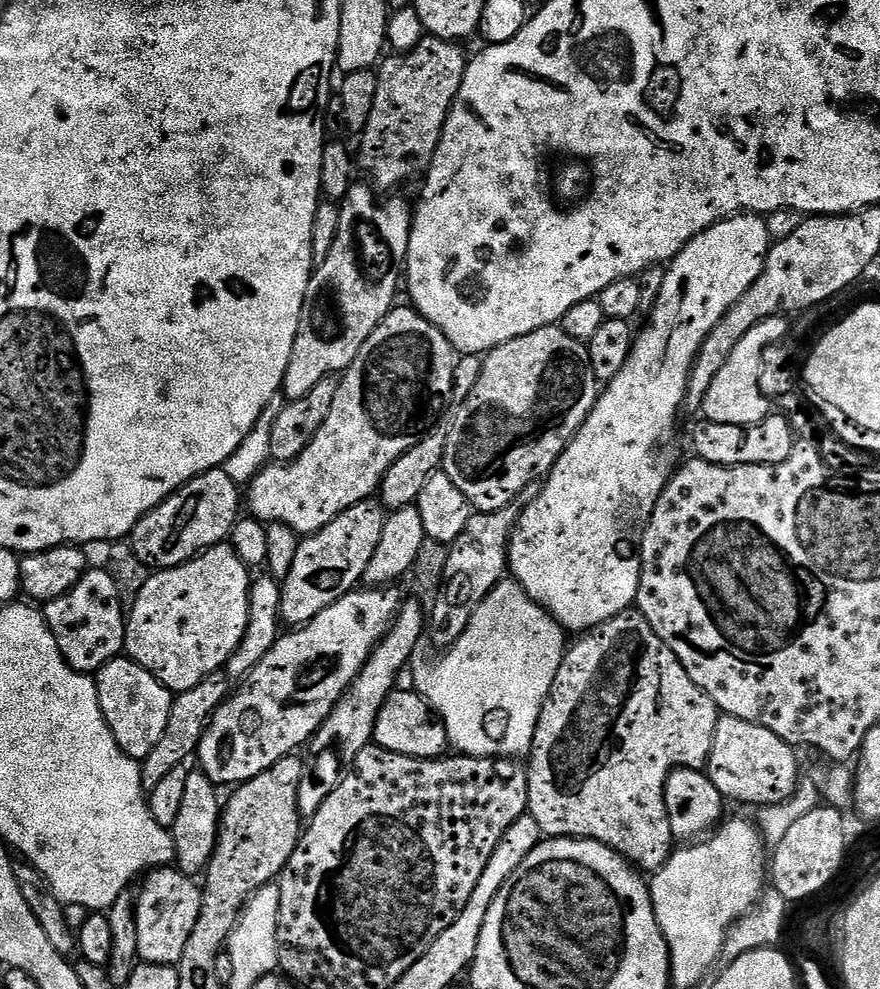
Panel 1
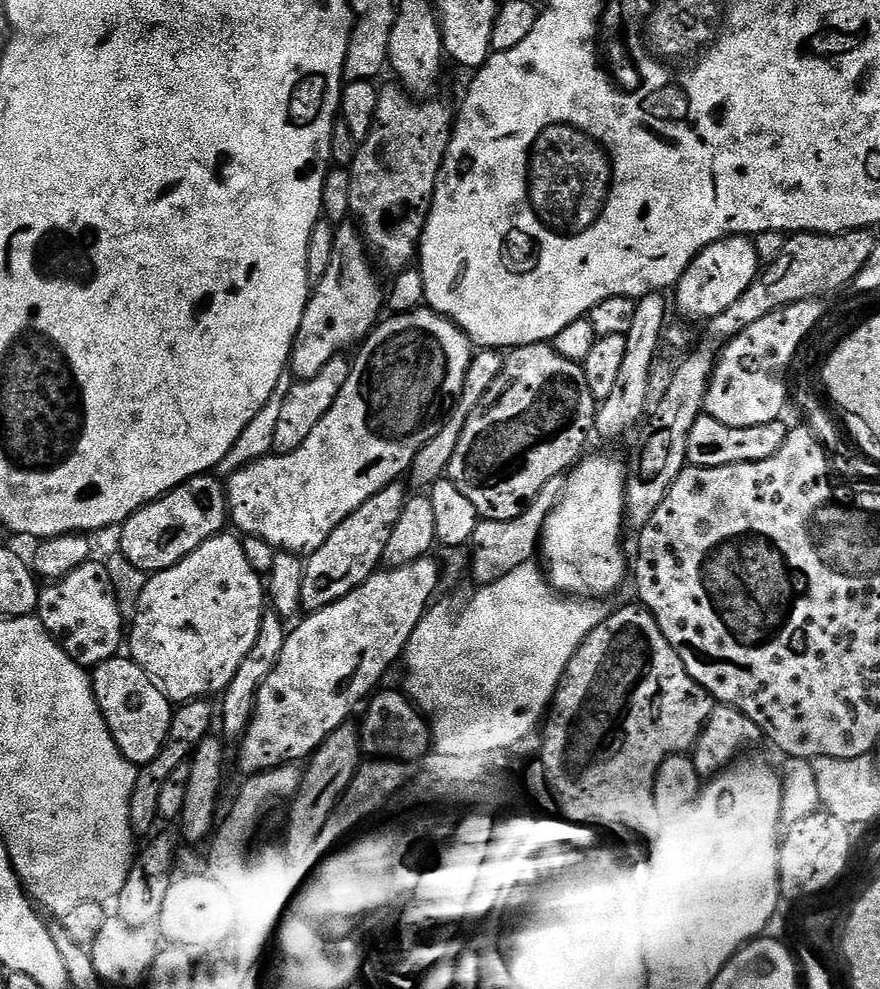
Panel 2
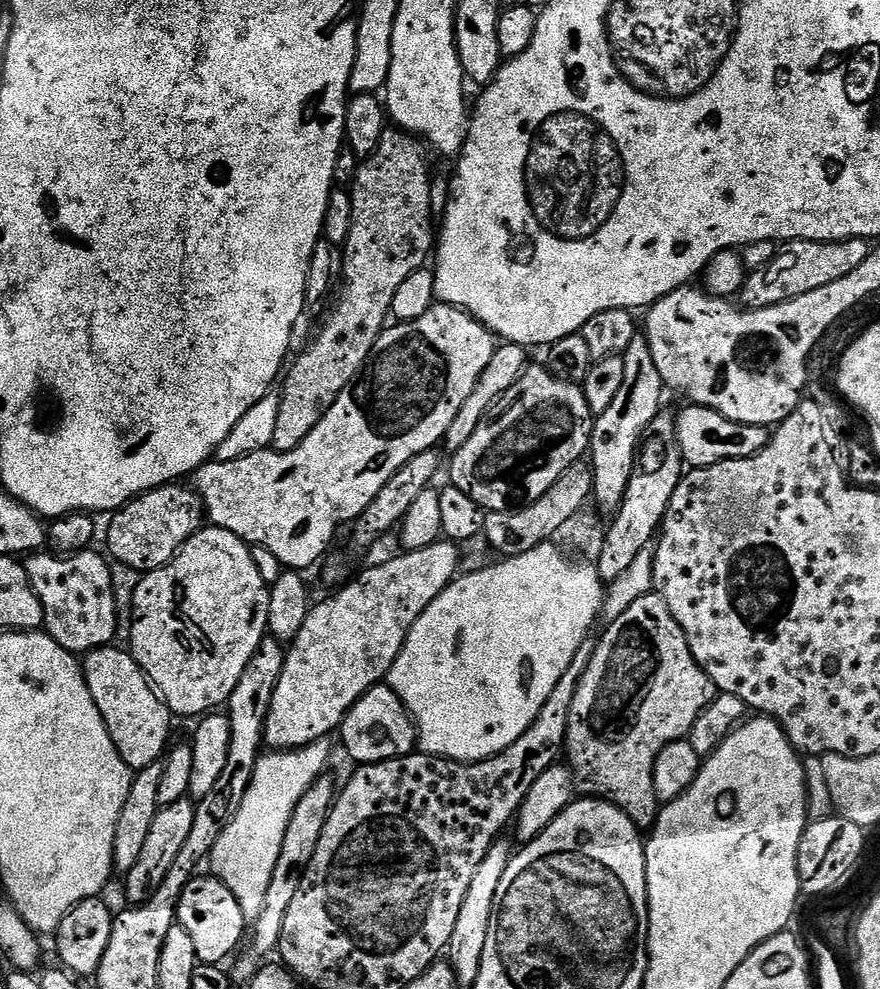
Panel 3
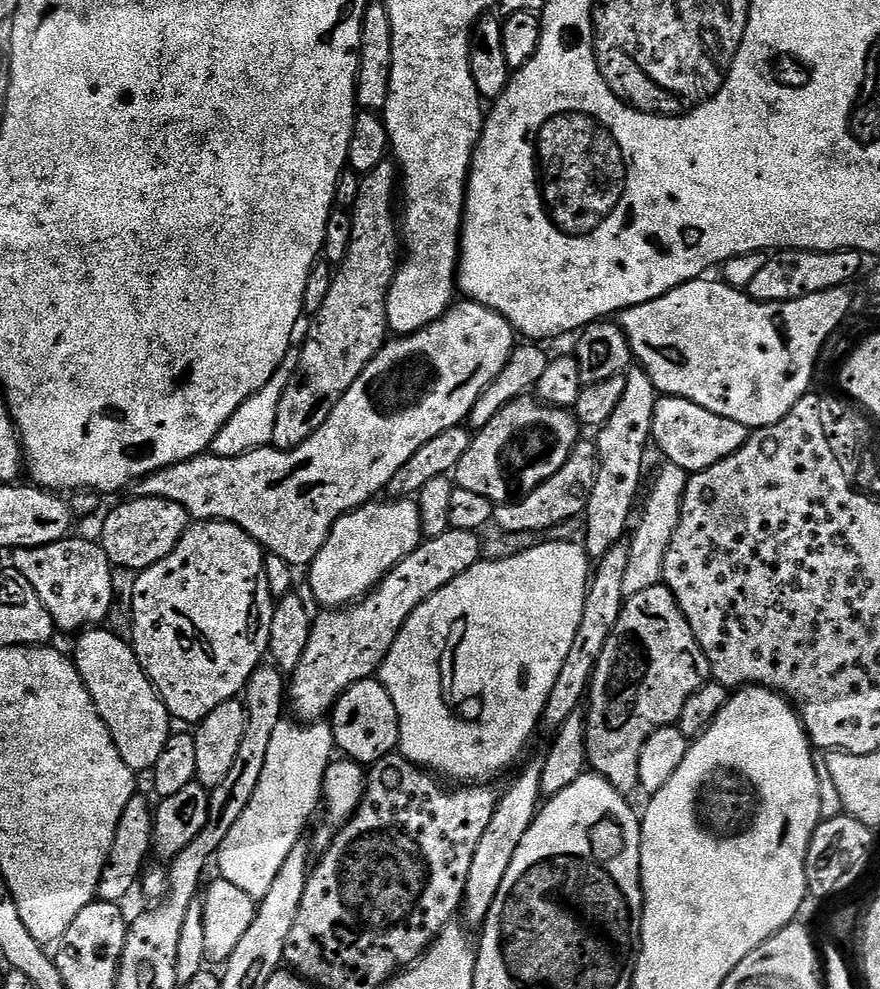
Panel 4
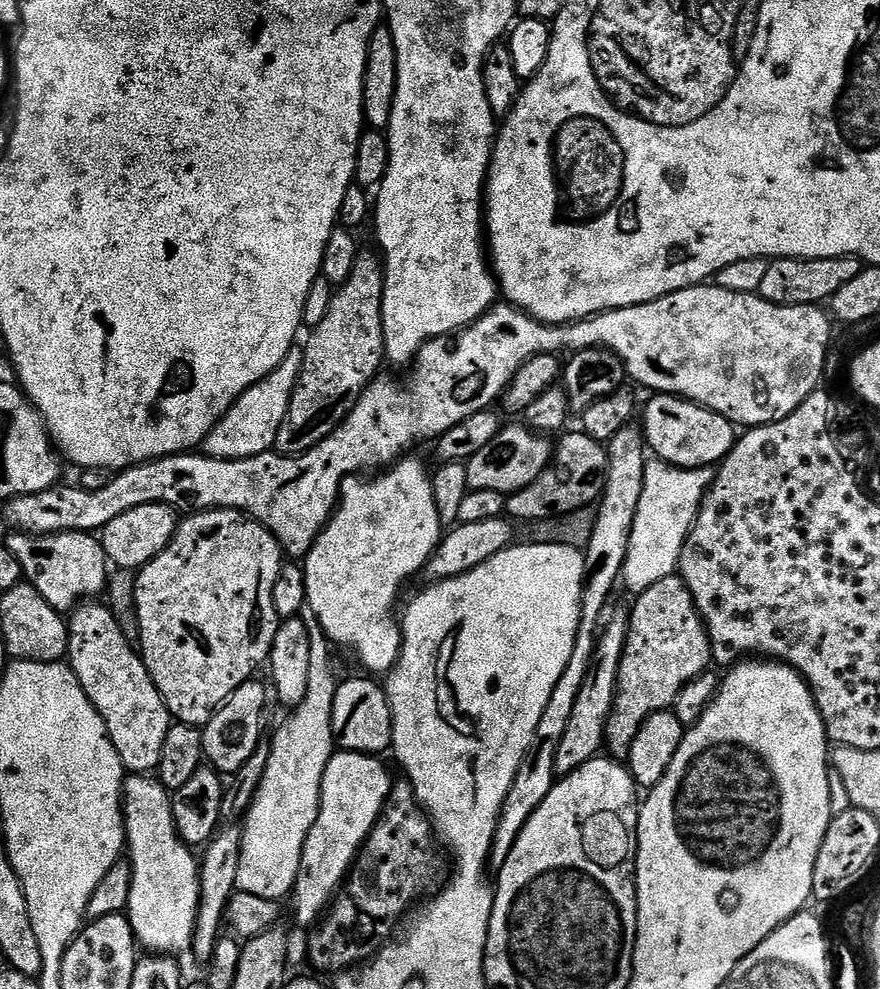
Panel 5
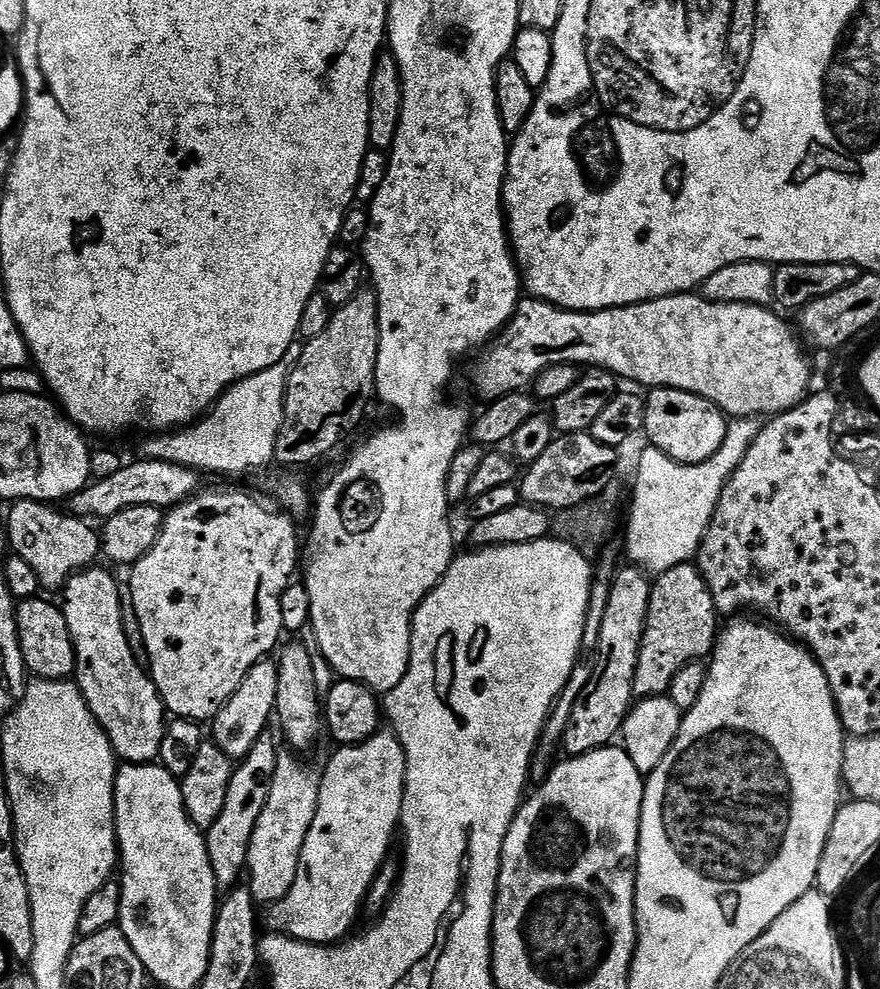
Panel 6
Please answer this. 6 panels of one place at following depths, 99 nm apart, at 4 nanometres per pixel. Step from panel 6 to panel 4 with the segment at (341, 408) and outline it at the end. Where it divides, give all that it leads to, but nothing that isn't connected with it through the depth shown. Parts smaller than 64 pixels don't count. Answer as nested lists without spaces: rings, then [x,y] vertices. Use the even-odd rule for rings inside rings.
[[[391,159],[382,161],[374,170],[363,173],[357,202],[350,209],[352,229],[350,250],[335,269],[330,291],[322,301],[322,310],[311,317],[312,325],[299,345],[300,361],[290,386],[278,402],[271,447],[289,452],[302,446],[330,418],[334,406],[354,378],[382,350],[389,339],[386,302],[392,280],[402,260],[402,237],[398,227],[398,168]]]

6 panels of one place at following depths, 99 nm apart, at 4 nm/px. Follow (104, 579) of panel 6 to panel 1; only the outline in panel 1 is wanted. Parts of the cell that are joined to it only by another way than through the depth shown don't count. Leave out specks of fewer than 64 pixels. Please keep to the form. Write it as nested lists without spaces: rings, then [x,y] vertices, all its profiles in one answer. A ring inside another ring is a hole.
[[[121,654],[116,659],[106,662],[94,676],[98,690],[98,702],[118,746],[131,760],[143,762],[150,750],[158,746],[158,738],[170,722],[173,693],[169,692],[154,674],[138,666],[127,655]]]

